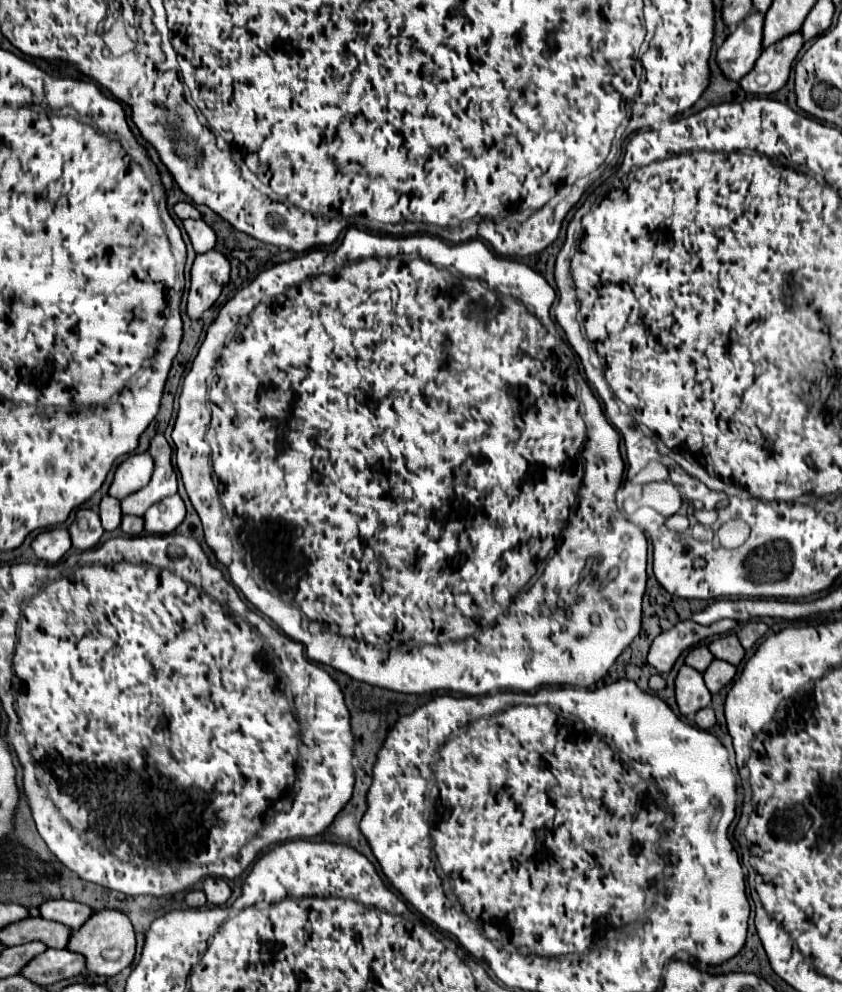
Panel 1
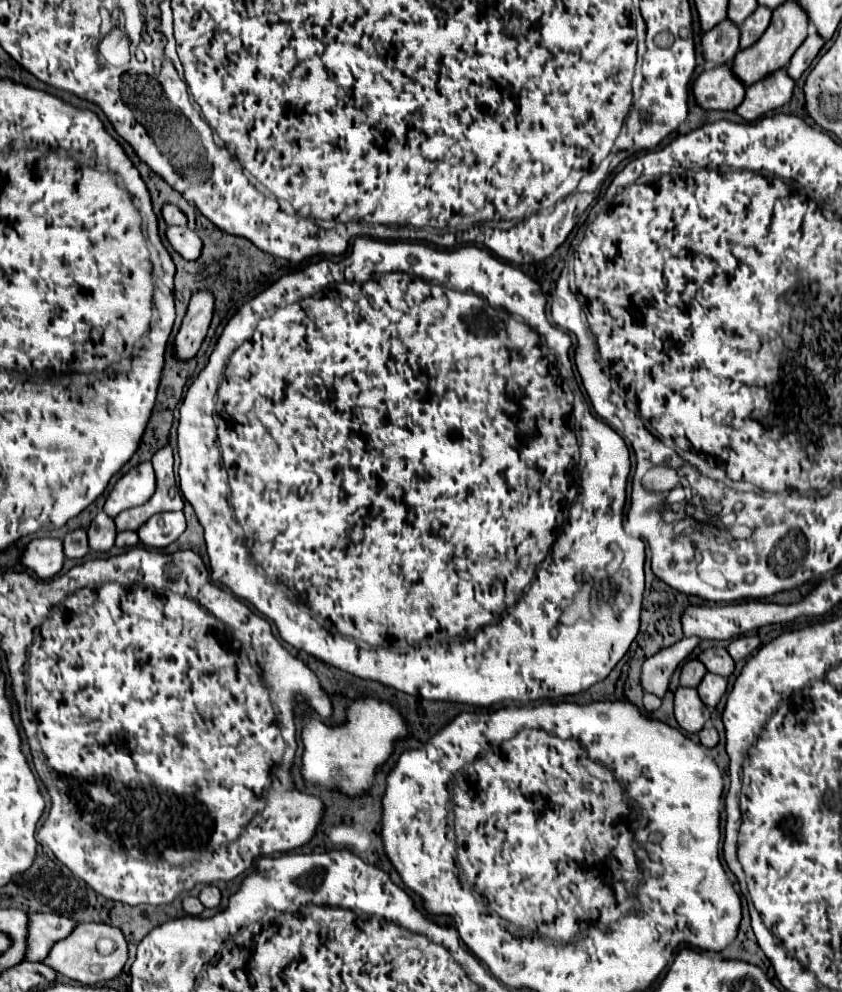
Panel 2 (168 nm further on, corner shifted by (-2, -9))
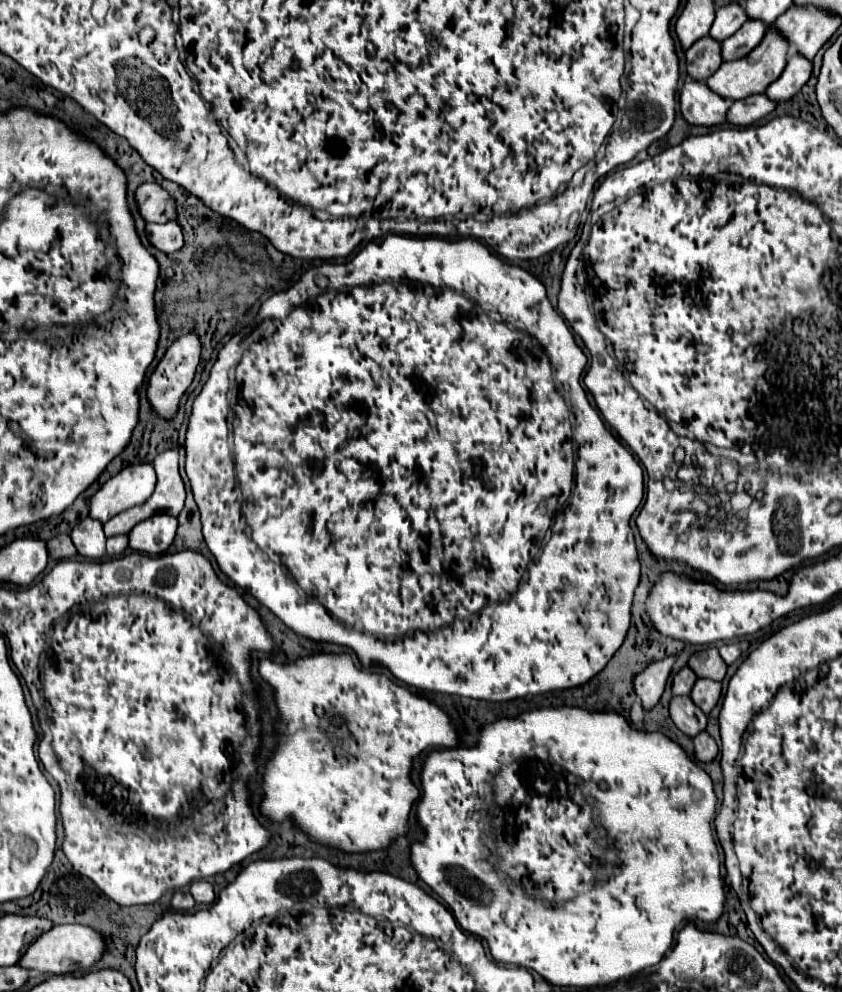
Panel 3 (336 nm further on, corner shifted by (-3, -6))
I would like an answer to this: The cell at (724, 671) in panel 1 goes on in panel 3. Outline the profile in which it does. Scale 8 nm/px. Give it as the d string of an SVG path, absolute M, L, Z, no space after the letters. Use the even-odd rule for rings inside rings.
M698 679L694 683L694 689L690 693L690 699L694 701L694 705L698 705L706 715L714 709L714 705L718 703L722 693L722 685L712 681L712 679Z

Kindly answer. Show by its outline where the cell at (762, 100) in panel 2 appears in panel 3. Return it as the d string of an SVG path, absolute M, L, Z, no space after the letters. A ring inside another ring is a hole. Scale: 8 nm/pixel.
M752 95L744 101L734 101L728 109L726 121L738 127L748 127L760 121L762 117L766 117L768 113L772 113L774 109L776 109L776 103L770 101L766 95Z

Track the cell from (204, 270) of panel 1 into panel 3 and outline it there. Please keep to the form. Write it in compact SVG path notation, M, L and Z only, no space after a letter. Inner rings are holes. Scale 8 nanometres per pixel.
M186 333L180 339L176 339L176 343L172 343L168 347L168 351L164 353L162 361L158 363L158 367L154 369L154 373L148 379L148 389L146 389L148 403L160 419L170 421L176 417L176 413L180 409L180 401L194 381L198 361L200 361L200 339L194 333Z

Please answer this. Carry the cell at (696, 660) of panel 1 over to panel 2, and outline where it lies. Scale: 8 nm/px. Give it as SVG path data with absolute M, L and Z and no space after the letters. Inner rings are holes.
M693 658L689 660L683 668L681 668L681 686L689 686L689 688L697 688L699 682L703 680L703 676L707 674L707 668L701 660Z

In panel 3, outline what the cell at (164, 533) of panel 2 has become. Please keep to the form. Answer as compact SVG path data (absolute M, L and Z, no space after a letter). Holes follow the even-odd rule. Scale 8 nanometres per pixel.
M168 513L148 517L148 521L142 521L136 529L132 529L132 533L128 533L128 547L146 555L162 555L172 545L176 527L178 519Z

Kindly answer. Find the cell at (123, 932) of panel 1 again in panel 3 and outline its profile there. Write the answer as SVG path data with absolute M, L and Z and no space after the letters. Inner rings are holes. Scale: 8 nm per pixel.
M54 925L48 933L40 935L28 951L20 957L18 965L30 971L38 973L50 973L50 975L66 975L66 973L80 973L80 969L92 969L92 965L102 957L104 951L104 937L86 927L86 925Z

